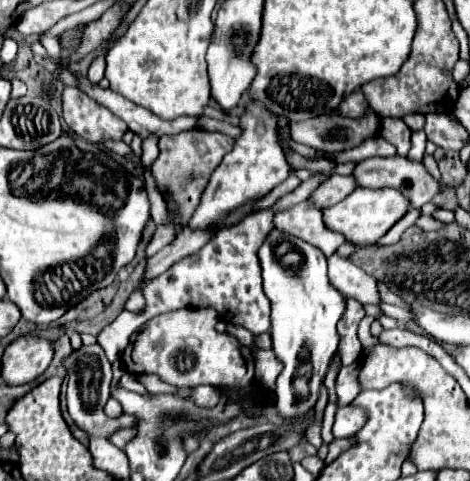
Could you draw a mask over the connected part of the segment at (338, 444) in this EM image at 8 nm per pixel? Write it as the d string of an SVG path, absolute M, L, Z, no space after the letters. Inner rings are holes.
M352 438L334 439L328 445L328 454L324 462L330 464L330 462L333 462L344 450L350 448L352 444L354 444Z

